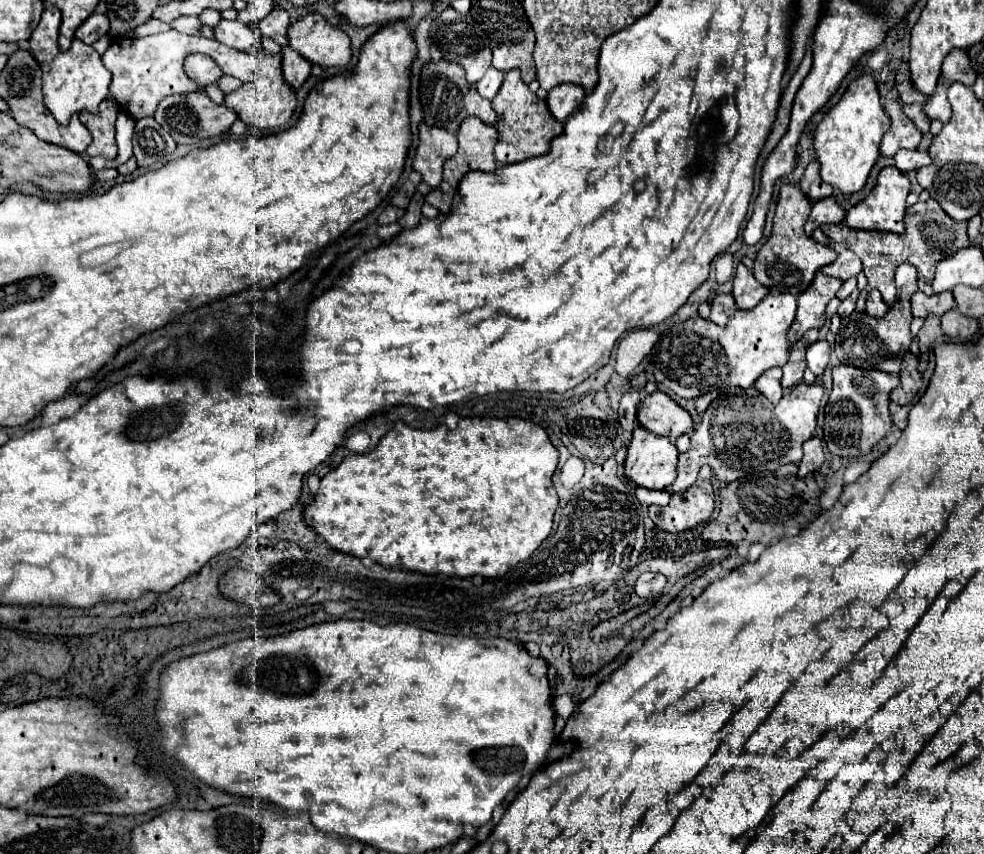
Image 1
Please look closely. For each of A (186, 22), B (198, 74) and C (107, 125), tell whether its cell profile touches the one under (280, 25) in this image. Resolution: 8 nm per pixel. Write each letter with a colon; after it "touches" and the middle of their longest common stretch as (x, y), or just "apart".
A: apart
B: apart
C: apart

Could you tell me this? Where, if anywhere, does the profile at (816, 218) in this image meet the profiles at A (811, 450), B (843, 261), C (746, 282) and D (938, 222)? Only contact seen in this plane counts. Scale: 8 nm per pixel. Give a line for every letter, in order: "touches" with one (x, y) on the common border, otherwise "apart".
A: apart
B: apart
C: apart
D: touches (831, 223)

